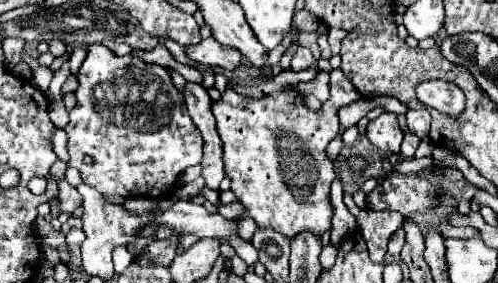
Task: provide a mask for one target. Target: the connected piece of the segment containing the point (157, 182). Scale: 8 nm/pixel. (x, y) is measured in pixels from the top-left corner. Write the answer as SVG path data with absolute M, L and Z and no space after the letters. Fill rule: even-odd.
M92 44L78 72L78 82L78 104L70 112L70 122L66 126L70 152L68 164L78 168L82 180L104 196L168 198L174 190L172 184L180 174L202 160L202 138L198 136L198 128L194 128L194 122L186 112L184 96L174 88L168 70L158 64L142 62L132 54L120 58L106 46ZM84 156L90 156L94 164L84 164Z

